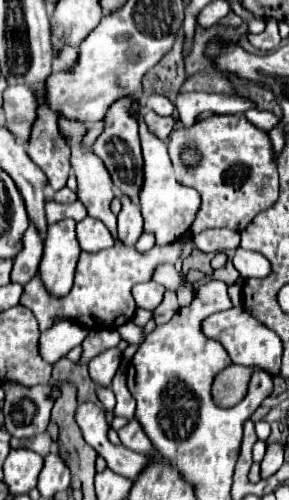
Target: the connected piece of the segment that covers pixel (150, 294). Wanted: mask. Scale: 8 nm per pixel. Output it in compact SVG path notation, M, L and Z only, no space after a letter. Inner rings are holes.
M153 280L133 286L133 298L135 298L137 306L145 308L145 310L155 310L163 300L163 292L165 292L165 288Z

